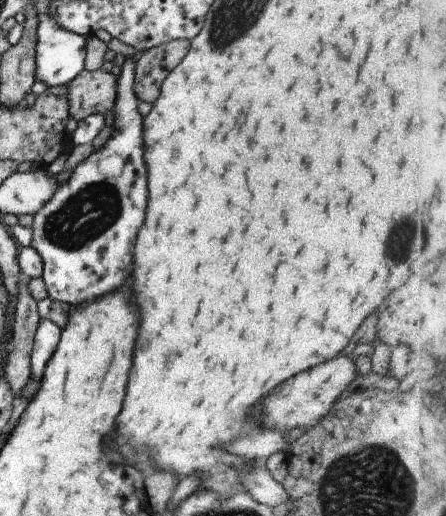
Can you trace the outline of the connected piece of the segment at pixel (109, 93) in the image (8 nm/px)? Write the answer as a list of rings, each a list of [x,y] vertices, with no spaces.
[[[84,68],[72,80],[69,80],[67,86],[67,107],[70,118],[77,122],[90,115],[108,114],[115,103],[116,78],[112,73],[96,69],[95,71],[86,71]]]

